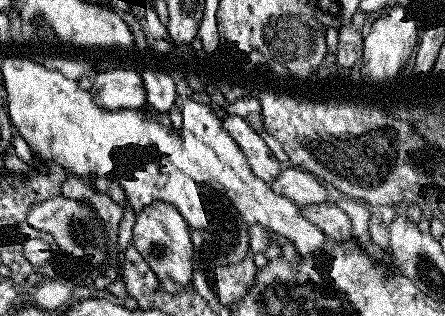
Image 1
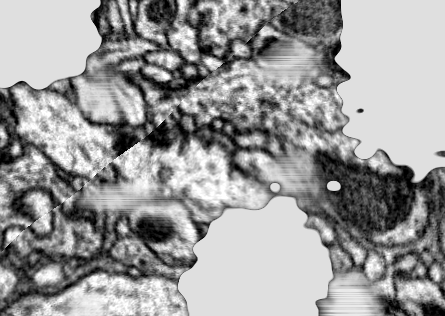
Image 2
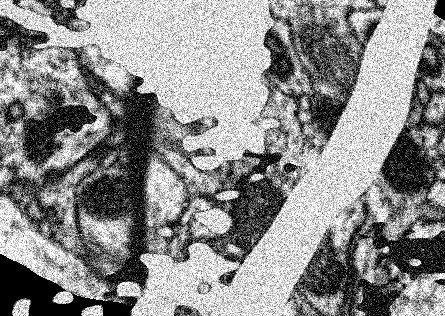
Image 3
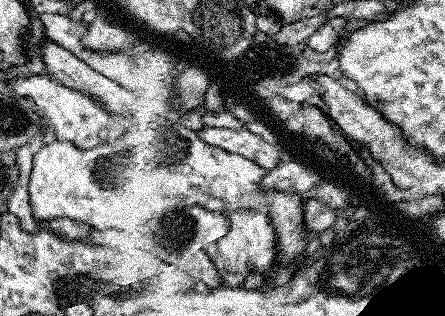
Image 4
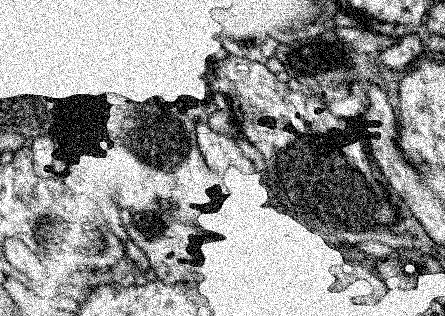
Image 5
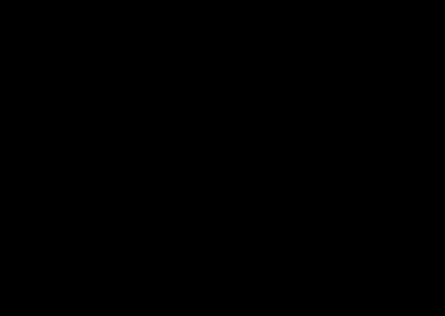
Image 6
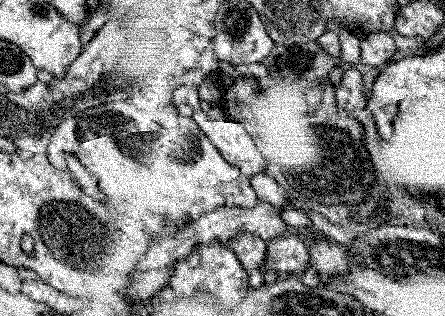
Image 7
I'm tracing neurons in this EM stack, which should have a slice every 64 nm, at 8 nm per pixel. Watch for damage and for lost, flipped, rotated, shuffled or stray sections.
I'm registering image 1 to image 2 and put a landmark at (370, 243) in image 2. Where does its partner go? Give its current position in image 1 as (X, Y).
(364, 200)

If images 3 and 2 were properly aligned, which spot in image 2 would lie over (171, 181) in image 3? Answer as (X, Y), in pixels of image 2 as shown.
(244, 185)

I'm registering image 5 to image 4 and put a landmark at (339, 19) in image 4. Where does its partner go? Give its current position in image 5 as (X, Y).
(422, 50)

